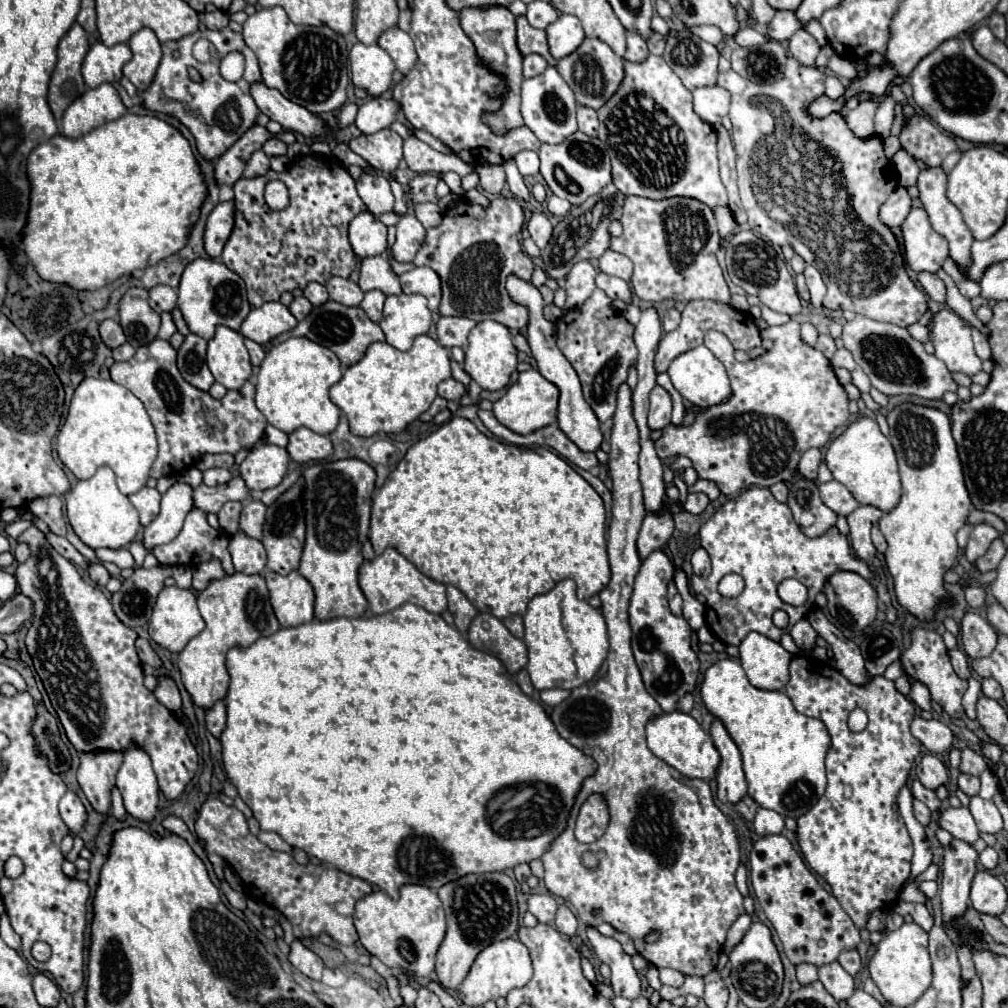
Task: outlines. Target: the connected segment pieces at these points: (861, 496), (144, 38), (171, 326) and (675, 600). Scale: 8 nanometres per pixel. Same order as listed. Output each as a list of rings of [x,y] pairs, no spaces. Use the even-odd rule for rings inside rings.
[[[859,417],[851,423],[827,449],[825,465],[833,477],[843,483],[861,505],[873,505],[883,513],[891,511],[901,497],[901,481],[897,471],[895,451],[891,441],[879,431],[879,425],[871,417]]]
[[[141,29],[129,39],[129,47],[133,51],[133,57],[129,63],[123,67],[123,75],[139,89],[147,89],[157,65],[161,61],[161,47],[159,39],[151,29]]]
[[[161,313],[161,329],[159,329],[159,337],[161,339],[169,339],[173,333],[177,331],[171,313]]]
[[[673,581],[669,583],[669,607],[677,617],[681,615],[681,595],[677,593],[677,587]]]

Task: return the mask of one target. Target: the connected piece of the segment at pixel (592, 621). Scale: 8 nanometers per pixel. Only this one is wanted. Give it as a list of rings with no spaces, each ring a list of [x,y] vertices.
[[[563,579],[549,593],[537,595],[529,601],[529,609],[523,615],[525,645],[529,651],[527,671],[537,691],[541,689],[575,689],[589,683],[607,657],[609,641],[607,627],[599,609],[593,609],[587,601],[577,599],[575,583]]]

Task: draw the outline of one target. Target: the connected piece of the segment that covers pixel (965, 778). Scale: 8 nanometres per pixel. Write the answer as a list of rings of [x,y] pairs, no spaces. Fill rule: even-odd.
[[[961,773],[961,775],[959,775],[959,789],[965,791],[969,797],[977,795],[977,793],[979,793],[979,777]]]

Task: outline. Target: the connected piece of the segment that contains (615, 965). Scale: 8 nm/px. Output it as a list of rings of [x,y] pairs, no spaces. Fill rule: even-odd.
[[[587,925],[587,937],[593,945],[597,957],[611,967],[611,985],[615,995],[635,999],[641,991],[641,981],[637,971],[631,965],[631,957],[623,951],[621,943],[613,937],[605,937],[597,931],[597,927]]]

